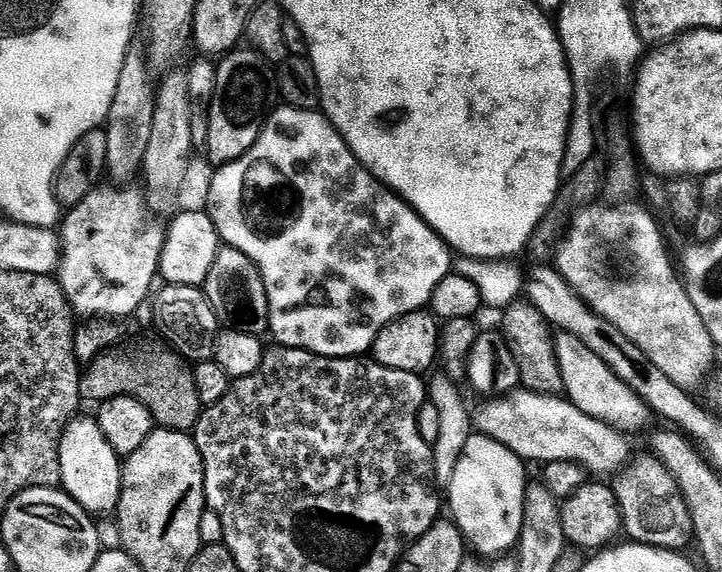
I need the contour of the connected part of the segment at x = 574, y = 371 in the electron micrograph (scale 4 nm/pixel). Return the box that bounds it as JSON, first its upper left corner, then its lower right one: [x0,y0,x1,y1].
[555,333,650,434]

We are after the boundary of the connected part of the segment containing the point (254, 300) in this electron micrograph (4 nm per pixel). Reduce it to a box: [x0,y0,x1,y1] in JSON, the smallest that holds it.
[202,246,268,337]

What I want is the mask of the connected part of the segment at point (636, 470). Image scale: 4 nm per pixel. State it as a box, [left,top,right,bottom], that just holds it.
[611,455,689,550]

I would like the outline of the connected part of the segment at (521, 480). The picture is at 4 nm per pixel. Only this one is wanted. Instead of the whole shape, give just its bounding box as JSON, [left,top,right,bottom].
[446,432,528,556]

